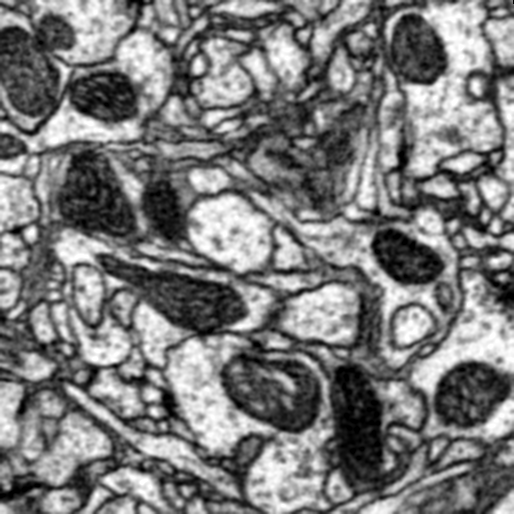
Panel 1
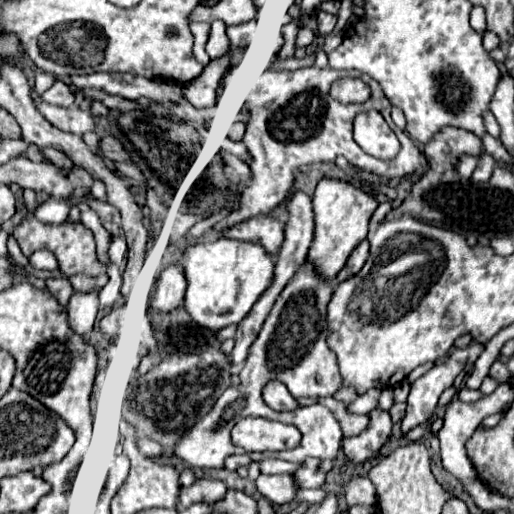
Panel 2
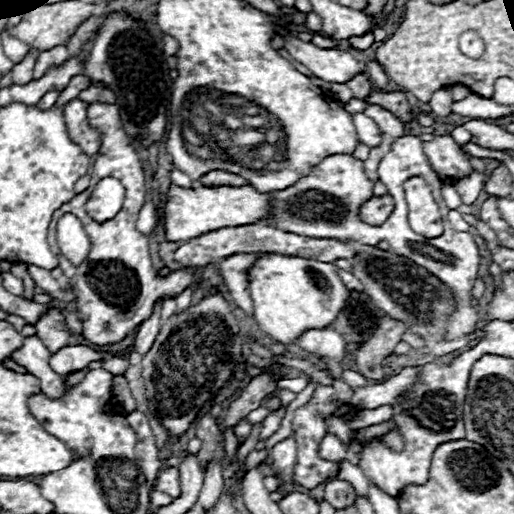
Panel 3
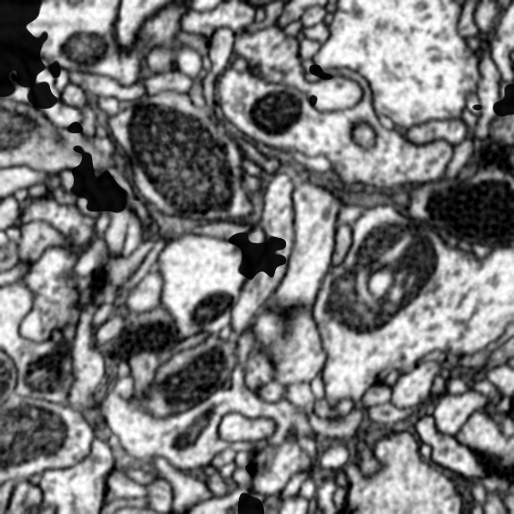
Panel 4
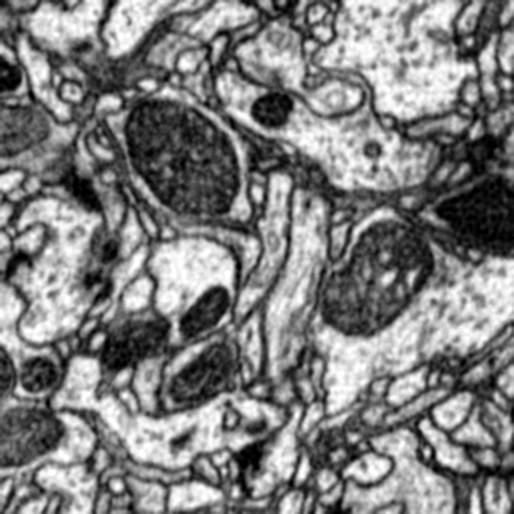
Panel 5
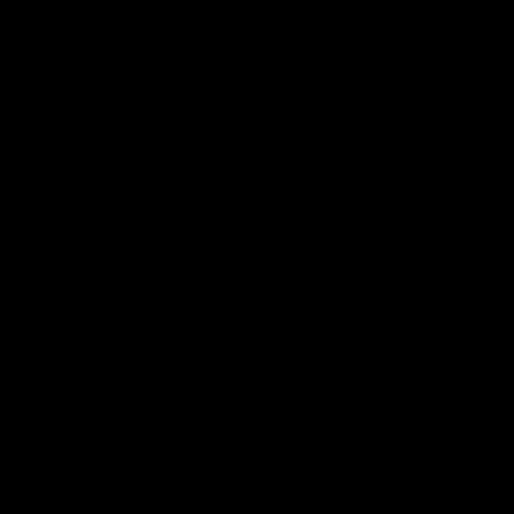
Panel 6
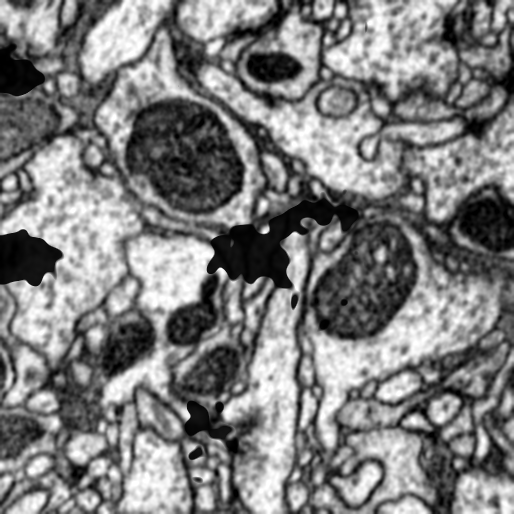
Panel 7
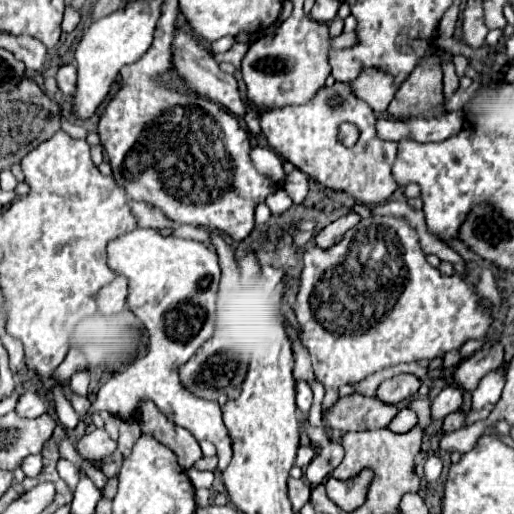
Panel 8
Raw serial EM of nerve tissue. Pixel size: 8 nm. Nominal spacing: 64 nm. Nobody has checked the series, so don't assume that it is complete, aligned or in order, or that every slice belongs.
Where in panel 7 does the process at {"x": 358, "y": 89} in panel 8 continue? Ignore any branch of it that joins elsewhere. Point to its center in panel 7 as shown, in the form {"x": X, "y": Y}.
{"x": 382, "y": 108}

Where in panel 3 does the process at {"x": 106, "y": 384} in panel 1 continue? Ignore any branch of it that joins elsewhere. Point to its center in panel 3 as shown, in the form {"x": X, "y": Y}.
{"x": 396, "y": 102}

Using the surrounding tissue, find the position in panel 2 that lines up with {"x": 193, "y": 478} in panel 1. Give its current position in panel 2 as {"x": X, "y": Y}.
{"x": 463, "y": 376}

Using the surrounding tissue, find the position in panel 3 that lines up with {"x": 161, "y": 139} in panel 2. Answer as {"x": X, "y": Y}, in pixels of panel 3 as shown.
{"x": 178, "y": 380}

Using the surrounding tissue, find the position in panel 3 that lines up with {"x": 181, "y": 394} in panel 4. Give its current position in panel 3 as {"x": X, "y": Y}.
{"x": 412, "y": 283}

